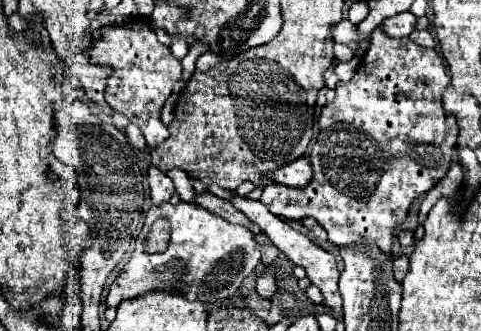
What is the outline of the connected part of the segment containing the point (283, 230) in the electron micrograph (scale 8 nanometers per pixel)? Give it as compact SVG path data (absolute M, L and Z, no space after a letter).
M235 196L235 198L231 200L231 204L233 204L237 210L241 210L251 222L255 222L255 224L267 234L267 238L269 238L293 264L305 268L305 276L309 278L309 282L321 290L321 294L323 294L323 304L325 304L325 306L333 308L333 310L339 312L339 314L343 312L341 296L339 296L339 290L337 290L339 268L337 268L337 260L335 260L335 256L333 256L331 252L319 248L319 246L317 246L313 240L309 240L305 234L293 230L287 222L283 222L281 218L277 218L275 214L271 214L271 212L267 210L267 206L263 206L259 200L249 200L249 198L243 198L243 196Z

